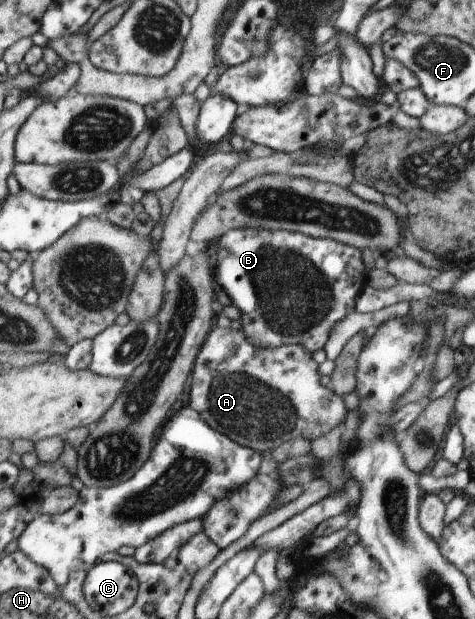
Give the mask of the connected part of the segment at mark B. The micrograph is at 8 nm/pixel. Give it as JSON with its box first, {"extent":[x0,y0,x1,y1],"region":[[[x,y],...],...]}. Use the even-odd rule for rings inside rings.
{"extent":[213,227,367,354],"region":[[[238,227],[230,229],[223,237],[219,239],[219,256],[217,256],[217,265],[213,267],[215,283],[229,296],[232,305],[238,308],[242,313],[243,334],[249,340],[249,344],[257,348],[279,348],[285,345],[303,346],[309,353],[313,354],[319,349],[323,349],[329,341],[333,328],[341,323],[347,316],[356,312],[357,298],[361,295],[364,287],[367,286],[367,268],[362,260],[362,251],[353,246],[348,246],[335,240],[324,237],[309,237],[308,235],[285,230],[251,229],[249,227]]]}

